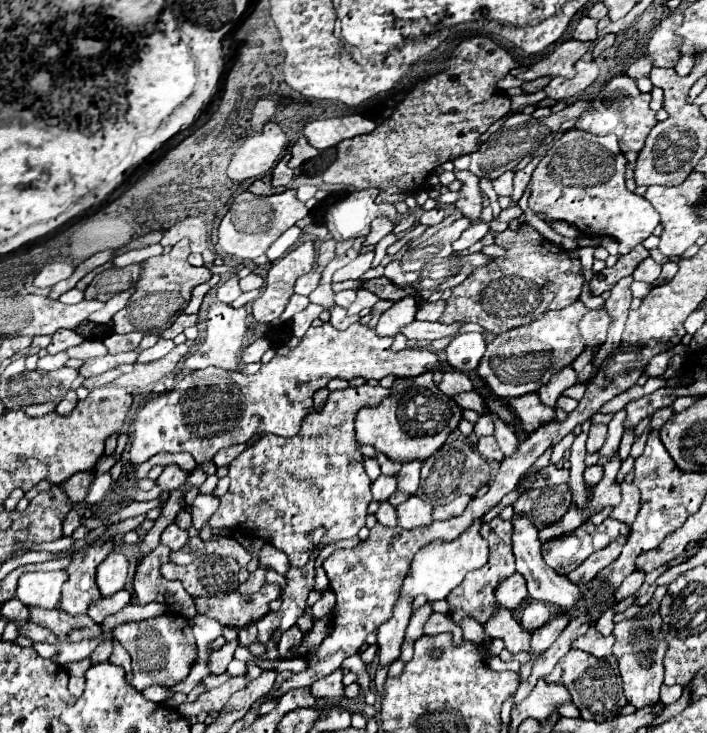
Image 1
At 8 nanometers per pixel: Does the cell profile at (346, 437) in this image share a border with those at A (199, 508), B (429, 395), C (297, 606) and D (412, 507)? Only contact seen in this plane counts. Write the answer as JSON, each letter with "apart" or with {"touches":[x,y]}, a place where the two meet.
{"A":{"touches":[214,511]},"B":{"touches":[364,407]},"C":{"touches":[305,562]},"D":"apart"}

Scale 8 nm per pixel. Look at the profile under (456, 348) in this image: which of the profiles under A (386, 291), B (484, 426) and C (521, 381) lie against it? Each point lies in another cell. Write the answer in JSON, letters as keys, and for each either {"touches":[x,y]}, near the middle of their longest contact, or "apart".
{"A":"apart","B":"apart","C":{"touches":[479,361]}}

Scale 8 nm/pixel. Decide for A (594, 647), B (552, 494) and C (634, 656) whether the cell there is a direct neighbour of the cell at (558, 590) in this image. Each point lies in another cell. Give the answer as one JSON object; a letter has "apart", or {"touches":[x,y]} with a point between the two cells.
{"A":"apart","B":{"touches":[529,518]},"C":"apart"}

